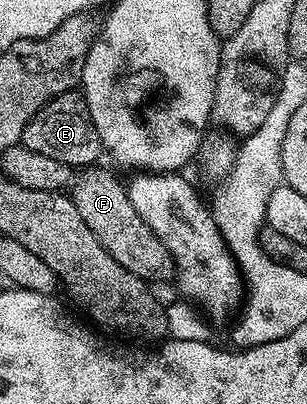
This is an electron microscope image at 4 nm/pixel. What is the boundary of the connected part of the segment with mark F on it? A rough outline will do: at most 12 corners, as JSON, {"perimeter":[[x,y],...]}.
{"perimeter":[[83,168],[70,198],[102,249],[139,279],[171,280],[172,258],[128,188]]}

